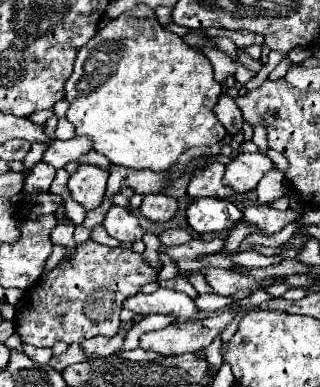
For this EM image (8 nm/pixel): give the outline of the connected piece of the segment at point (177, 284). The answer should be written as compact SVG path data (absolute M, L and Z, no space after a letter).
M178 277L178 279L168 279L168 281L160 281L160 287L170 287L170 289L178 289L178 291L184 291L188 293L192 299L198 295L194 291L194 287L184 279L184 277Z

